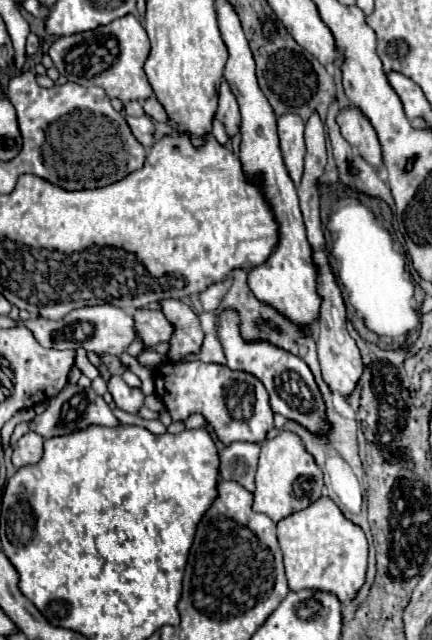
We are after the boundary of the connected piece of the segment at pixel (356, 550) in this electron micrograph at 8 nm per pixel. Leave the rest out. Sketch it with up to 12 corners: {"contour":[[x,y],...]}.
{"contour":[[320,496],[278,522],[290,590],[364,584],[368,542]]}

